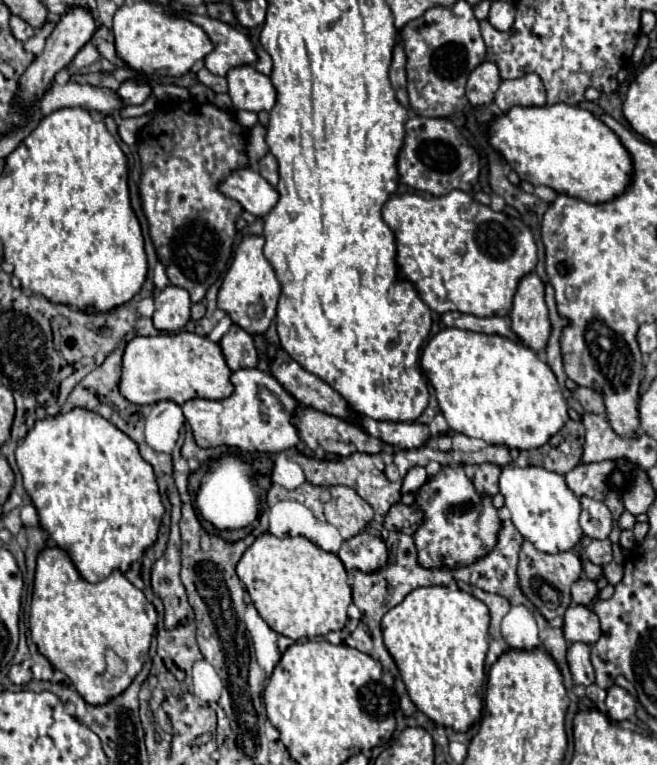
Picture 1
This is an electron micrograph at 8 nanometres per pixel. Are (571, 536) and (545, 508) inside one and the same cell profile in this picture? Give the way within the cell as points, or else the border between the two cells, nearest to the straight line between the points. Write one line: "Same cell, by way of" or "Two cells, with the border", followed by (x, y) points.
Same cell, by way of (571, 535), (556, 509)

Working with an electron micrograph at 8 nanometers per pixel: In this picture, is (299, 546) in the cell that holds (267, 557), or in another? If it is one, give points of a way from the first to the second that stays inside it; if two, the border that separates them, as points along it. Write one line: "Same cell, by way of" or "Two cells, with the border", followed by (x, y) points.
Same cell, by way of (284, 552)

